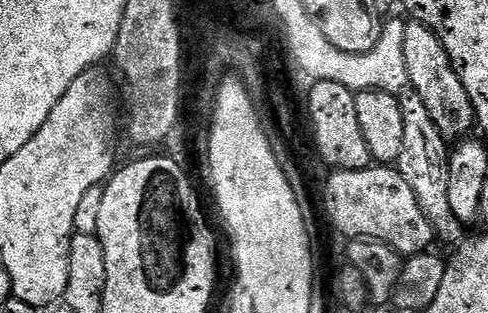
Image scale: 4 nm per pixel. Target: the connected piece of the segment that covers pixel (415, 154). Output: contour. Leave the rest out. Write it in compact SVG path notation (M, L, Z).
M412 92L400 95L403 108L403 152L399 152L396 170L411 184L411 192L415 192L415 200L419 200L419 208L423 208L423 216L433 226L433 233L438 239L457 244L462 241L463 227L455 220L455 212L451 212L451 204L447 201L447 172L449 171L450 143L435 128L423 100Z

